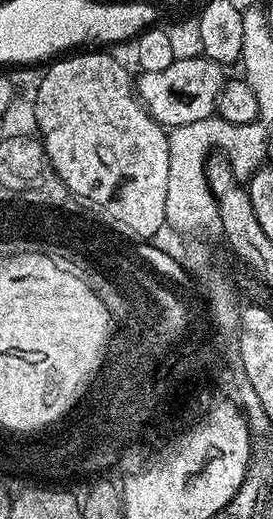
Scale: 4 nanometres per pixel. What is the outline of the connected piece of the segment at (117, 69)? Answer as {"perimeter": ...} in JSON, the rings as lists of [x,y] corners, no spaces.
{"perimeter":[[[74,52],[71,53],[69,56],[62,56],[59,57],[57,60],[51,61],[49,65],[50,66],[46,70],[46,75],[43,76],[42,79],[38,82],[38,91],[34,94],[34,122],[36,125],[38,125],[38,130],[40,133],[40,141],[42,143],[42,146],[46,153],[46,159],[49,161],[52,161],[53,168],[56,172],[60,172],[61,180],[64,182],[64,184],[67,186],[68,189],[71,190],[75,194],[77,198],[82,199],[86,203],[90,203],[92,206],[94,206],[96,209],[99,209],[100,212],[106,213],[108,216],[112,216],[114,220],[117,220],[119,224],[124,224],[124,227],[129,227],[130,231],[133,233],[134,238],[138,240],[150,240],[153,236],[154,232],[159,231],[160,226],[166,224],[166,218],[165,218],[165,205],[167,203],[167,177],[168,177],[168,160],[169,160],[169,154],[168,154],[168,146],[169,146],[169,136],[168,136],[168,130],[167,127],[162,126],[158,121],[149,114],[149,112],[146,111],[146,107],[143,106],[141,98],[138,97],[136,93],[136,82],[135,79],[132,77],[130,78],[130,74],[128,71],[125,70],[124,67],[121,66],[120,63],[117,62],[116,59],[113,58],[110,54],[78,54],[82,52]]]}

